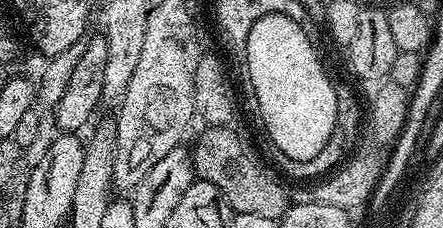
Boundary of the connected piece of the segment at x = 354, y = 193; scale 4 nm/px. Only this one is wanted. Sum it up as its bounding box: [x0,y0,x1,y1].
[290,110,401,212]

